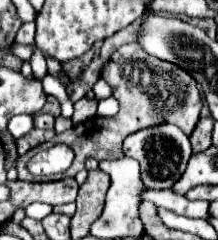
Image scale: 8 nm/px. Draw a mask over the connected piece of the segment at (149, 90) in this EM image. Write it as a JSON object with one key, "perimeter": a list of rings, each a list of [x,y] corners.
{"perimeter":[[[136,42],[120,46],[110,56],[110,60],[102,68],[100,76],[110,84],[116,100],[120,102],[120,112],[116,114],[116,118],[92,118],[90,122],[84,122],[82,126],[74,126],[74,128],[70,128],[62,134],[56,134],[52,140],[32,148],[24,156],[18,156],[16,172],[18,172],[20,180],[40,182],[40,178],[32,176],[26,170],[26,162],[32,158],[34,152],[44,150],[44,148],[52,148],[54,144],[68,144],[76,152],[72,166],[64,174],[52,176],[54,180],[62,180],[62,178],[68,178],[68,176],[76,176],[84,168],[86,158],[96,158],[96,160],[124,158],[124,152],[122,152],[124,138],[142,130],[142,128],[172,122],[172,124],[180,126],[182,130],[186,130],[186,134],[190,134],[194,130],[198,118],[200,118],[202,98],[200,98],[200,92],[198,92],[198,84],[190,78],[190,74],[186,74],[182,68],[178,68],[170,62],[162,62],[162,60],[146,54]]]}

